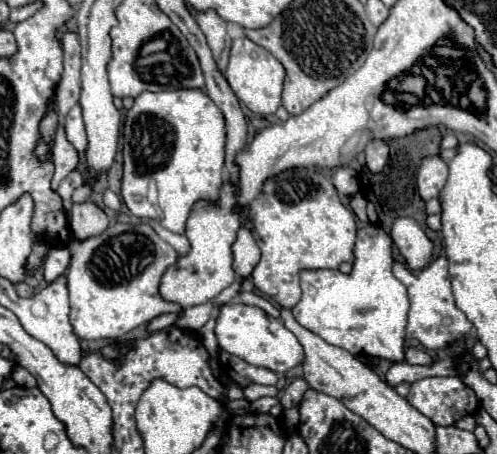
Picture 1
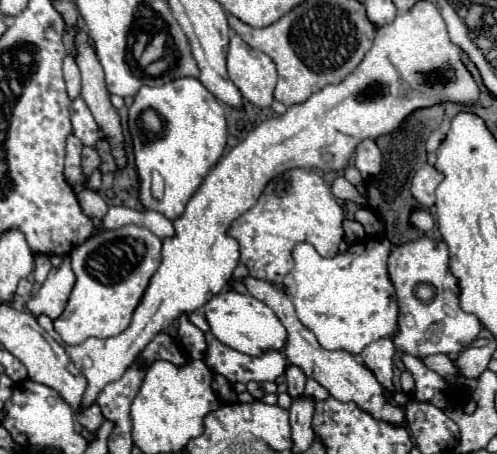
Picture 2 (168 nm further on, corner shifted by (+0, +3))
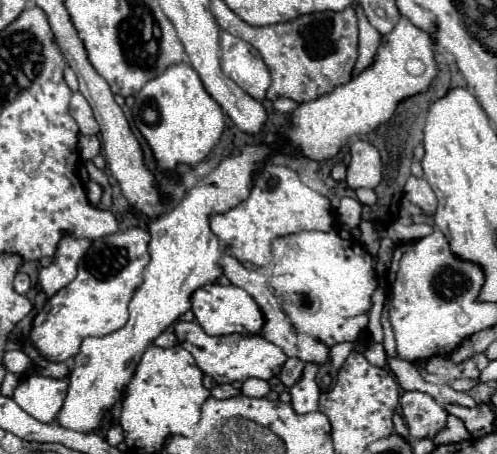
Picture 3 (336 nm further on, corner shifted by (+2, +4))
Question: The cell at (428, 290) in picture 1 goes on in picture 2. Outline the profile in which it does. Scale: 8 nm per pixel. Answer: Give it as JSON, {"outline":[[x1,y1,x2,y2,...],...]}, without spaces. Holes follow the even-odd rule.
{"outline":[[421,237,403,243,389,255,389,277,395,285,399,301,397,331,393,345,401,353,425,359,435,353,461,353,481,331,481,321,459,307,459,283,449,269,449,255,445,241]]}

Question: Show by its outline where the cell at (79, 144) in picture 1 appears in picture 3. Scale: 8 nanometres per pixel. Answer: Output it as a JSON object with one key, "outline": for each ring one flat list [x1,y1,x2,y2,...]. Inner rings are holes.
{"outline":[[75,92,75,94,73,94,69,112,71,112,73,120,77,122,81,134,85,134,85,136,95,136,95,134,99,134,99,124,95,122,93,112,91,112,91,106,89,106,89,102,83,98,81,92]]}

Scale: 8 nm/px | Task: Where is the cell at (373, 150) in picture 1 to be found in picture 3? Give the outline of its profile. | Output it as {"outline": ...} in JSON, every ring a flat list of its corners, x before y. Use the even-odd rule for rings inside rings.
{"outline":[[353,140,349,144,351,164,347,166,347,186,349,188,375,188,381,182,381,158,379,150,365,142]]}

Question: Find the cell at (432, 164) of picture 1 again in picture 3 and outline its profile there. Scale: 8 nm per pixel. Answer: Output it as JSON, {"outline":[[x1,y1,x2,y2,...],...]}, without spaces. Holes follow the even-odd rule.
{"outline":[[411,176,411,178,407,180,407,184,405,184,405,196,407,196,413,204,421,206,423,212,429,214,429,216,431,216,431,214,435,212,435,208,437,208,437,198,435,198,435,194,433,194,433,190,429,188,429,182,427,182,425,178,415,178,415,176]]}

